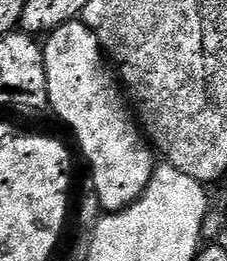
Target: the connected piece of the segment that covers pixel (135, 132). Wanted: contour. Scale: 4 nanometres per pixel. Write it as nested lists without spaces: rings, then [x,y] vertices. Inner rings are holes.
[[[83,21],[64,23],[48,32],[46,39],[49,40],[44,40],[43,50],[49,107],[73,130],[93,170],[91,189],[99,193],[102,212],[130,207],[149,188],[155,170],[154,148],[147,142],[123,94],[122,84],[111,70],[106,52],[91,28]]]

